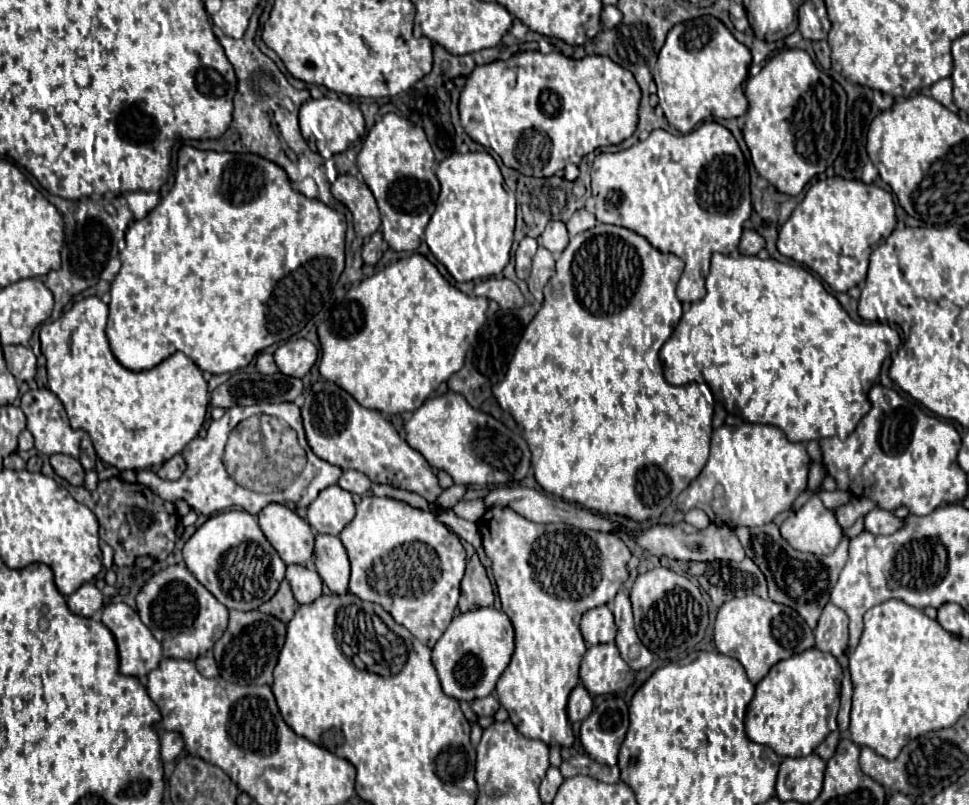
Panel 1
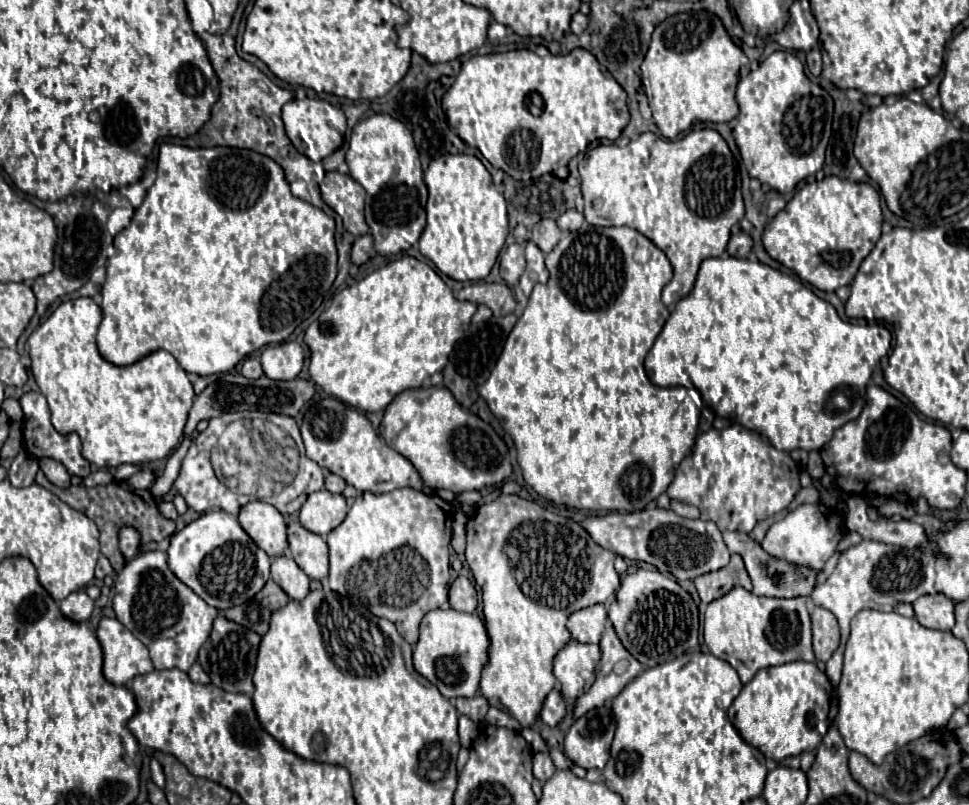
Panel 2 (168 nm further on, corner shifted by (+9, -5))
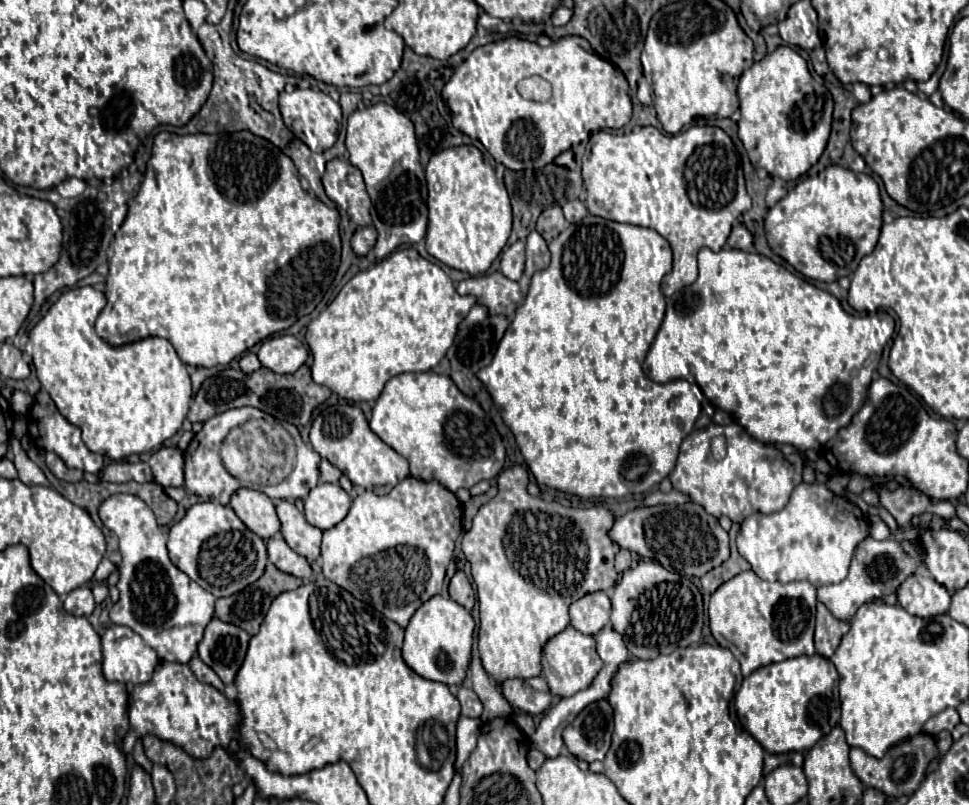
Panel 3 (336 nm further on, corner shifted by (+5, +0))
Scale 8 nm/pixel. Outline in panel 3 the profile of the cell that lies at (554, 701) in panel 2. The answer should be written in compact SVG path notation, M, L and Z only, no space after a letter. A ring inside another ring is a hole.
M532 677L532 679L510 679L502 685L504 697L518 709L540 715L550 709L554 695L550 693L544 677Z

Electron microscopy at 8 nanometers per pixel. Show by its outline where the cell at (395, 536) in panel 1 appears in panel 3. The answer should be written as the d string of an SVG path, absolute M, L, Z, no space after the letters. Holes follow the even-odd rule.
M406 477L386 495L360 493L352 501L348 515L324 531L322 571L328 581L334 581L360 601L364 601L366 585L372 607L406 627L416 609L440 593L460 533L462 503L456 495L436 481L426 483Z

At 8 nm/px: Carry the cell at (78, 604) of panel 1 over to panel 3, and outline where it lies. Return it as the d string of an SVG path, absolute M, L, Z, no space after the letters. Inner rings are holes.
M84 585L84 587L78 587L78 589L70 591L64 597L64 609L68 613L72 613L72 615L84 615L84 617L88 617L94 611L94 597L92 597L90 587Z

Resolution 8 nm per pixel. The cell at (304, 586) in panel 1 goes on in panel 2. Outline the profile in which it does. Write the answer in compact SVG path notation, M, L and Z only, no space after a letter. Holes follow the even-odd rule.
M282 554L278 558L272 558L270 576L294 600L302 600L310 592L308 590L310 578L298 568L298 564L288 554Z

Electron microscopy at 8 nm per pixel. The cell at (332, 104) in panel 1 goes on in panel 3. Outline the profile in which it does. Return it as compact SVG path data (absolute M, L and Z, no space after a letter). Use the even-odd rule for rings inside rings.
M294 89L292 93L280 93L280 113L284 117L284 125L314 153L324 153L336 143L342 109L330 95L314 89Z

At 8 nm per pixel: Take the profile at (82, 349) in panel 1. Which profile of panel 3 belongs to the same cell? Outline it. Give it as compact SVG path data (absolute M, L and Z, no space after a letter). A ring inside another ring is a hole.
M94 287L70 289L62 293L28 337L32 341L32 363L36 367L38 381L52 397L58 411L82 429L82 441L90 451L102 453L112 461L120 461L130 455L156 451L166 439L174 437L182 429L192 399L192 383L186 365L166 339L148 337L122 347L112 347L100 339L94 331L94 323L104 305L104 293Z

